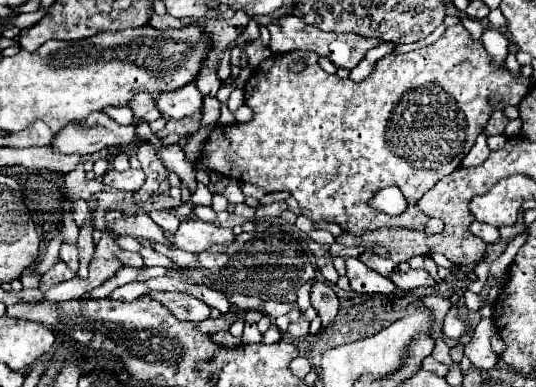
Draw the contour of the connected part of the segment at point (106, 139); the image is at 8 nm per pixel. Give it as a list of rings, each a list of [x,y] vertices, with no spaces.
[[[94,112],[86,120],[86,130],[74,124],[66,126],[52,142],[52,146],[64,154],[92,154],[110,146],[130,146],[136,140],[136,124],[120,126],[104,112]]]

